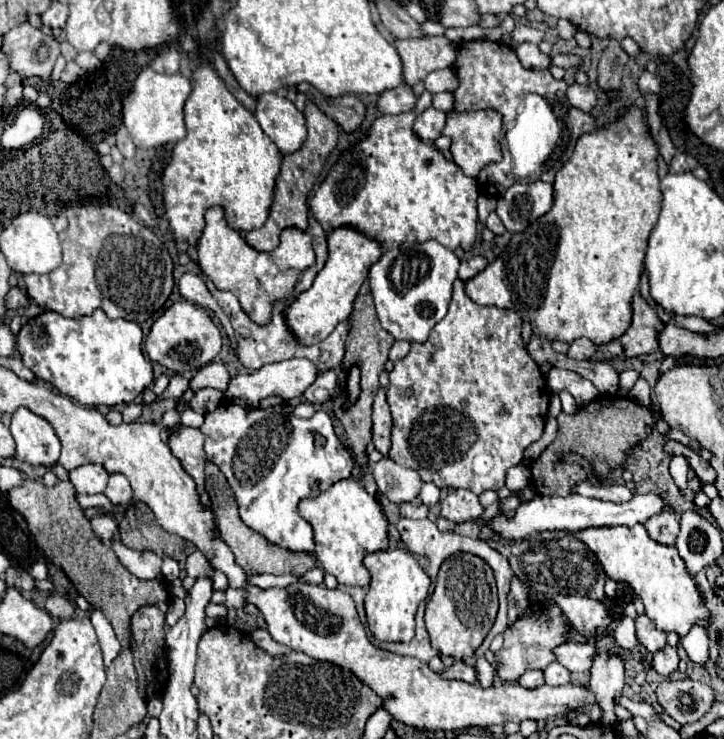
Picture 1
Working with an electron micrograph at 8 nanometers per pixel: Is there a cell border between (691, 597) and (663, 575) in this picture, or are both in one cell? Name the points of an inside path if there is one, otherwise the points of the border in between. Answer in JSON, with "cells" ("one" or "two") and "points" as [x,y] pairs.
{"cells":"one","points":[[677,587]]}

